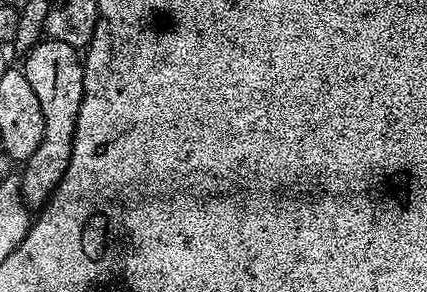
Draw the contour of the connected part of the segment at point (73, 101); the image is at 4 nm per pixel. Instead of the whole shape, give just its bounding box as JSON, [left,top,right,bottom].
[22,38,84,210]

